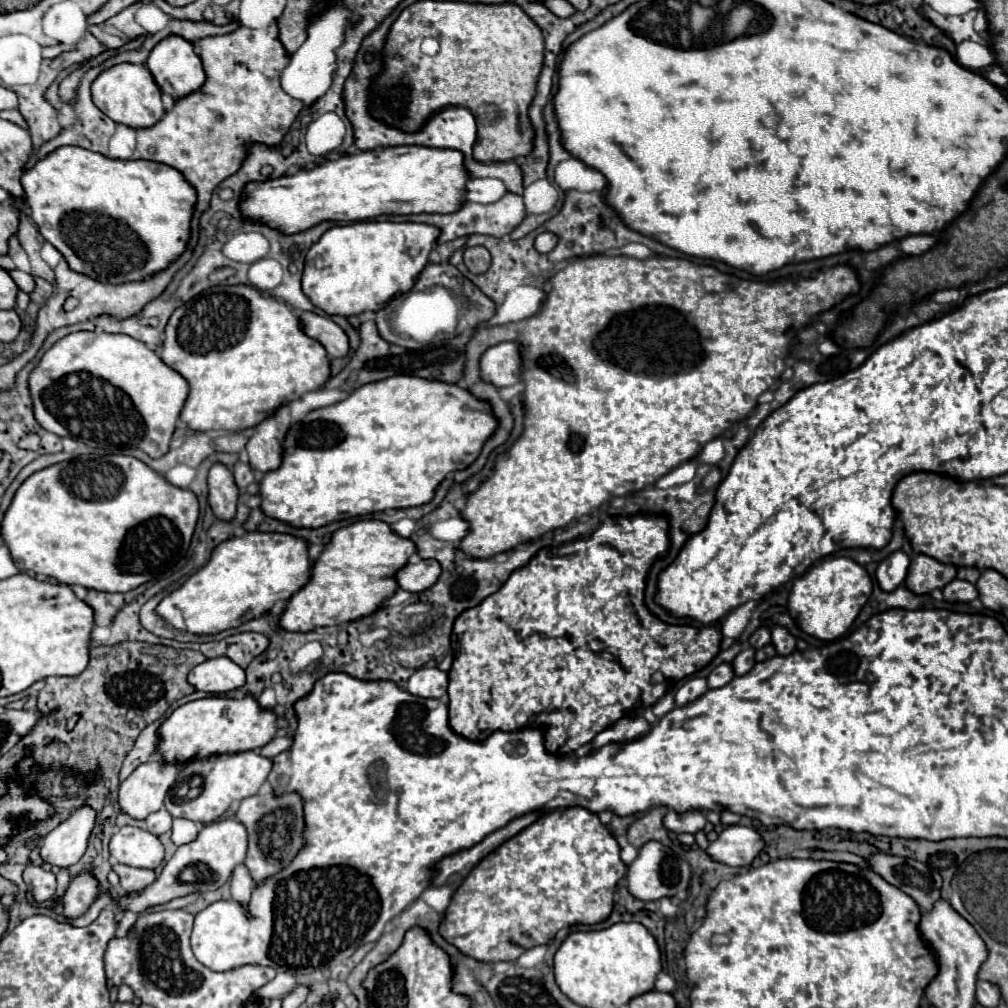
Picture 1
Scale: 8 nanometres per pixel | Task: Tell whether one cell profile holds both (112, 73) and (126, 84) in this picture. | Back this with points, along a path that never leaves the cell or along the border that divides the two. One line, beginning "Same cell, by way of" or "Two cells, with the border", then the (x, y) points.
Same cell, by way of (124, 86)

